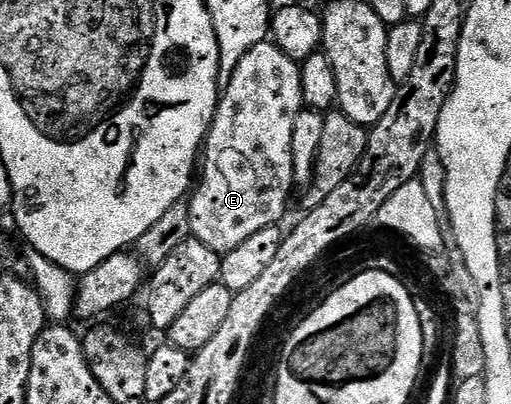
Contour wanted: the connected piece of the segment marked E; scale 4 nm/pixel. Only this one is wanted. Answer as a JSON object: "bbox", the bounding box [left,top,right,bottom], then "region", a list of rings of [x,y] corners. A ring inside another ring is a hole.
{"bbox":[187,41,304,257],"region":[[[268,41],[249,49],[249,53],[245,53],[241,65],[237,65],[237,73],[233,73],[229,85],[222,88],[219,97],[219,108],[215,111],[215,119],[211,122],[211,130],[207,133],[205,146],[201,151],[201,170],[198,172],[197,182],[190,192],[189,202],[187,203],[189,225],[191,226],[193,238],[201,241],[201,245],[209,245],[209,249],[213,249],[220,257],[228,255],[233,249],[237,249],[237,245],[242,245],[248,237],[253,237],[253,233],[257,233],[260,229],[274,227],[284,222],[282,220],[283,214],[286,213],[287,202],[291,199],[291,189],[293,190],[296,186],[293,171],[293,125],[296,124],[297,115],[304,111],[299,68],[300,64],[294,63],[289,57],[285,57],[285,53],[281,53],[281,49],[274,41]]]}

